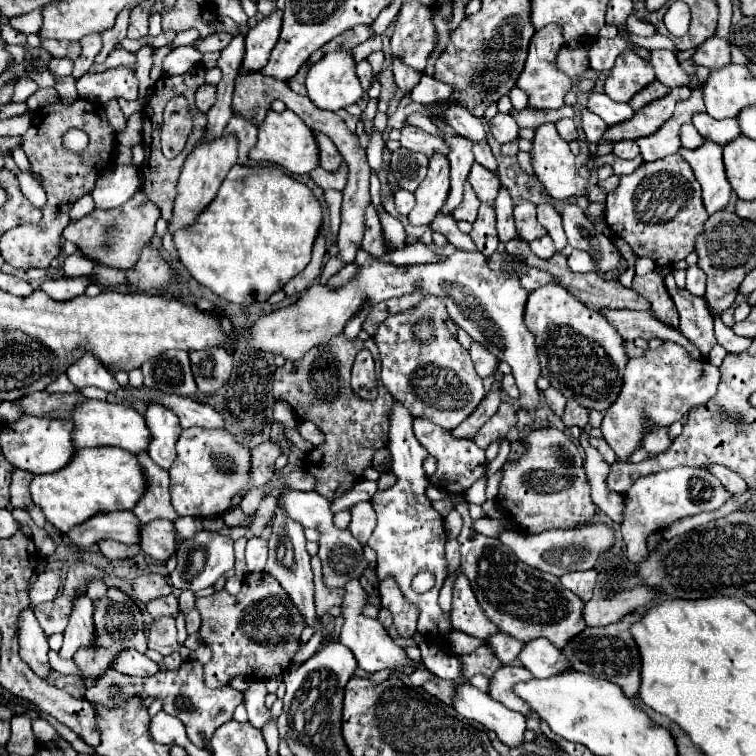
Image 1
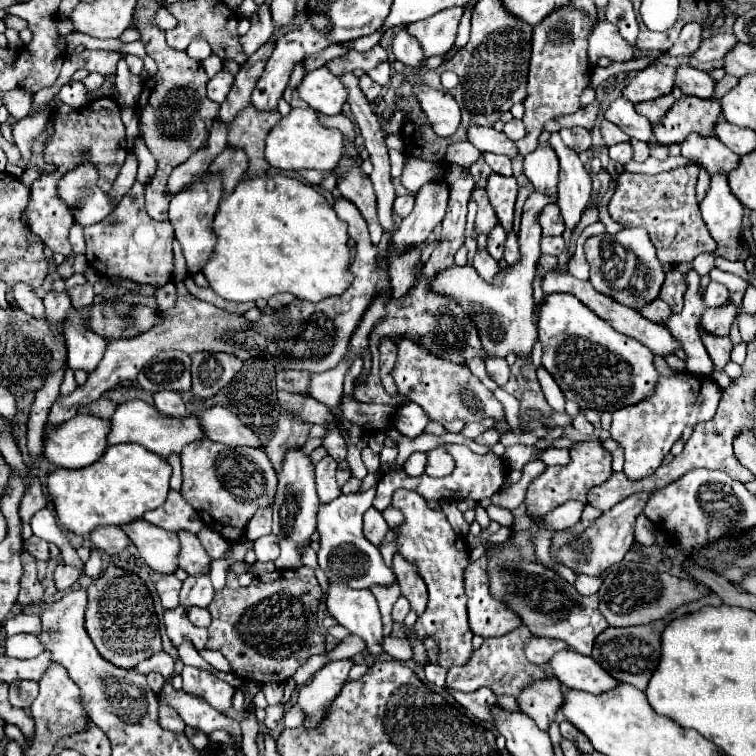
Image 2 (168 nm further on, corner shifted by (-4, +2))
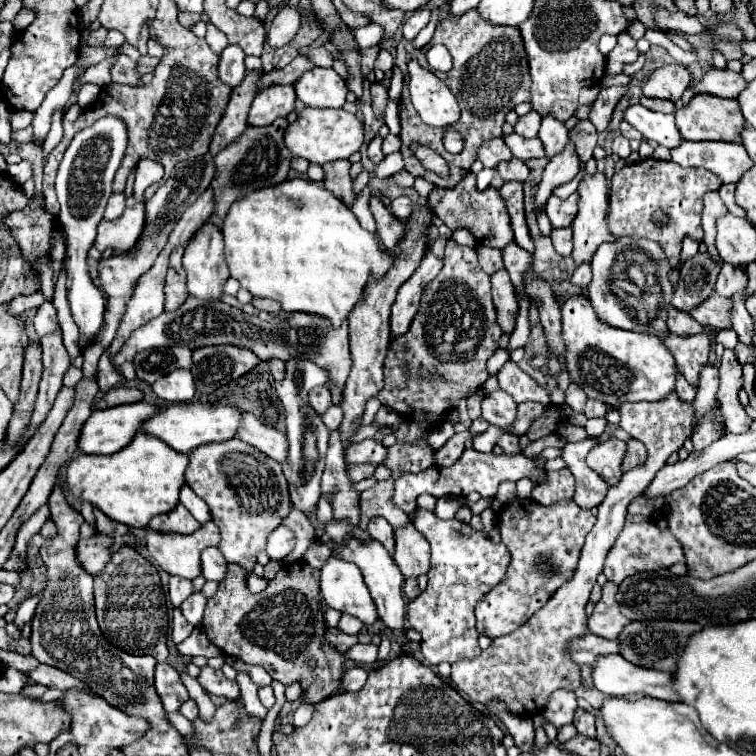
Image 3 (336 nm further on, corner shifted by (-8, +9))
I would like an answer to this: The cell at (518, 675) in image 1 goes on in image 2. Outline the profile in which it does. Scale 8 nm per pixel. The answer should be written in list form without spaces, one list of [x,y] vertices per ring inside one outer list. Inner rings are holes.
[[[557,678],[533,682],[517,698],[521,710],[529,718],[533,718],[533,722],[545,732],[555,720],[555,714],[561,708],[561,700],[563,700],[563,692],[561,692],[561,684]]]

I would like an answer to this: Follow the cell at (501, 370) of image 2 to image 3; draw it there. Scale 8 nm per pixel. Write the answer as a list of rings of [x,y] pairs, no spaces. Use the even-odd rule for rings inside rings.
[[[511,359],[499,369],[497,379],[499,379],[499,387],[503,391],[507,391],[517,403],[523,403],[523,401],[537,401],[537,403],[543,403],[543,405],[551,403],[551,397],[547,395],[547,391],[543,387],[539,387]]]

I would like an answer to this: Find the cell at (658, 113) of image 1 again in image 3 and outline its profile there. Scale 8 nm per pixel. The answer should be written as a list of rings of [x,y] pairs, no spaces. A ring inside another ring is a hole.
[[[695,95],[685,107],[675,111],[675,123],[683,139],[689,141],[733,141],[739,143],[739,133],[745,127],[741,109],[735,99],[721,99],[717,95]]]

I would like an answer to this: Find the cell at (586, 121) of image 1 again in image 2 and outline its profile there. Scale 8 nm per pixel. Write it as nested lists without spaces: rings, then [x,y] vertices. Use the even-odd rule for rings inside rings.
[[[603,120],[601,124],[601,134],[607,146],[613,146],[617,142],[629,142],[629,136],[625,136],[625,132],[621,132],[621,128],[617,128],[613,122]]]

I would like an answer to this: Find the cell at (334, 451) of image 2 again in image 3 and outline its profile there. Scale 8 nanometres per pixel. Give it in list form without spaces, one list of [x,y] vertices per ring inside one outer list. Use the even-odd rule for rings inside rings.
[[[365,439],[361,443],[353,443],[345,449],[345,463],[373,463],[379,465],[383,463],[387,453],[387,447],[373,439]]]

